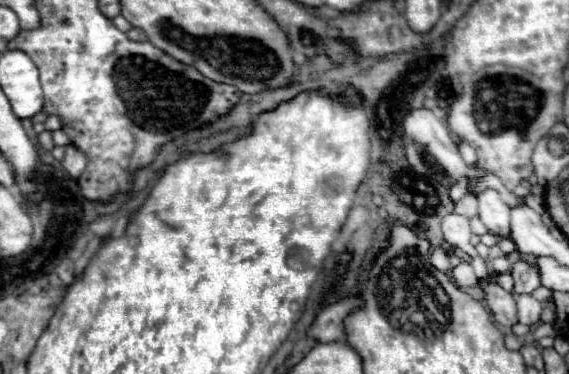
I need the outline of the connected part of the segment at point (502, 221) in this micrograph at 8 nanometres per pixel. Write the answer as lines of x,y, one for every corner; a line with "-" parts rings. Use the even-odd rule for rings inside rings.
487,190
477,198
479,198
479,218
487,226
487,230
495,236
509,236
511,214
505,202
499,198
499,194
495,190

